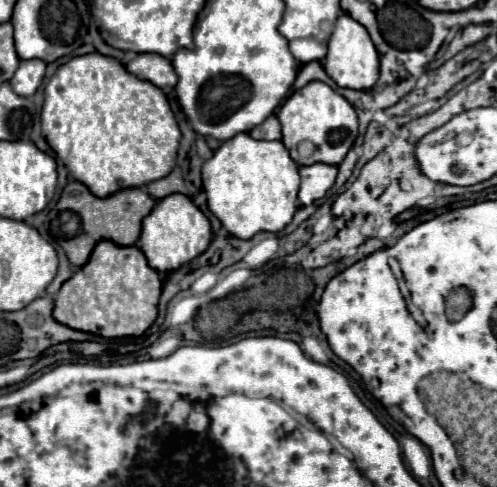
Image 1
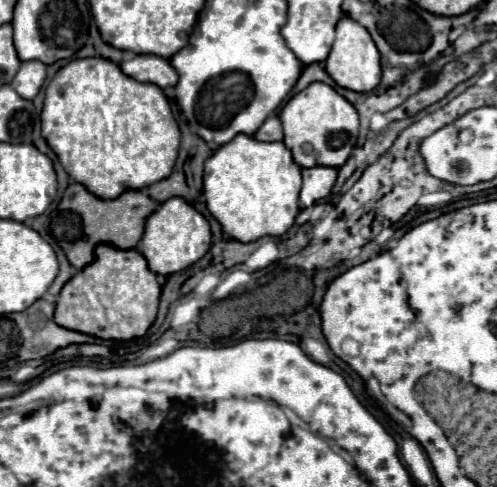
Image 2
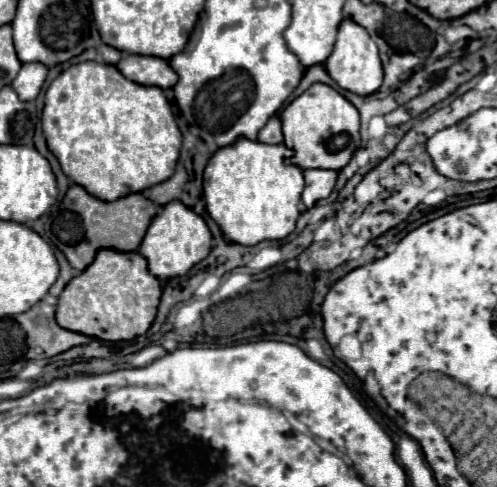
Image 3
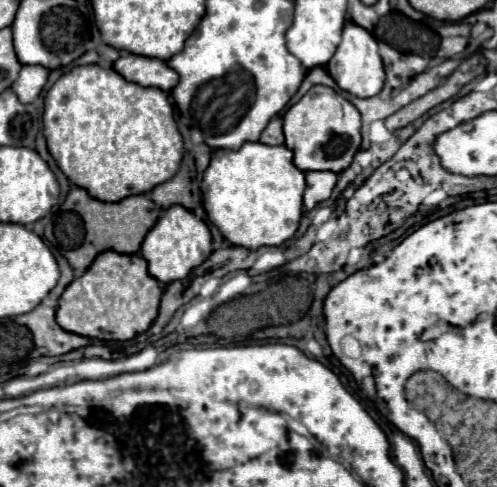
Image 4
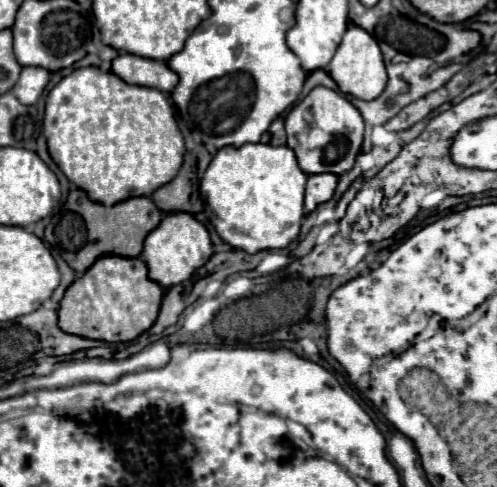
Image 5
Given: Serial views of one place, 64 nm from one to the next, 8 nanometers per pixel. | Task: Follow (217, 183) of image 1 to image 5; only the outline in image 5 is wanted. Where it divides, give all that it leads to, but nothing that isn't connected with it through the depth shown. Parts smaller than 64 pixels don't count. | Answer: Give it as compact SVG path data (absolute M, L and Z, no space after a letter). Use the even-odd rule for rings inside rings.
M258 142L244 144L240 148L220 148L204 174L200 194L204 200L204 214L220 238L234 248L256 254L258 250L286 248L298 236L304 218L304 188L306 174L298 168L294 152L288 146L270 146Z

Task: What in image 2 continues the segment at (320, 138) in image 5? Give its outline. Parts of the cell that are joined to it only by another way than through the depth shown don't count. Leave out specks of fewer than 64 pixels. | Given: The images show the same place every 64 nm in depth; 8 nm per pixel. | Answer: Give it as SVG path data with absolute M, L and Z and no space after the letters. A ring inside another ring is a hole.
M316 82L304 88L304 92L294 94L280 110L280 120L284 126L284 144L292 152L296 164L302 168L312 168L312 166L340 168L358 140L356 108L328 84ZM302 144L310 144L312 152L304 156Z

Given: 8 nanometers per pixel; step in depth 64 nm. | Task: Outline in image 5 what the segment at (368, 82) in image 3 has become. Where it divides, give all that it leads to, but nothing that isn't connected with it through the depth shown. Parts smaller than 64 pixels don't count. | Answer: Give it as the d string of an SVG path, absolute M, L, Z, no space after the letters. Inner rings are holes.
M350 24L332 62L328 64L328 74L334 78L334 82L338 84L340 92L344 94L352 94L360 100L374 100L382 94L384 86L386 86L386 68L384 68L384 60L382 60L382 52L380 46L376 44L376 40L364 32L364 28Z

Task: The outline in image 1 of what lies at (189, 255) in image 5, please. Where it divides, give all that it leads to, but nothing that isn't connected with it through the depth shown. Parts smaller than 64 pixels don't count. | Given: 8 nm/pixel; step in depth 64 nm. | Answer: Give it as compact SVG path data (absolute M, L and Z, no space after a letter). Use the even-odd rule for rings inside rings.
M172 194L166 196L164 200L158 200L156 208L142 220L142 234L136 246L144 252L148 264L154 270L168 272L200 256L208 248L210 240L212 240L212 228L208 218L200 212L200 208L188 196Z

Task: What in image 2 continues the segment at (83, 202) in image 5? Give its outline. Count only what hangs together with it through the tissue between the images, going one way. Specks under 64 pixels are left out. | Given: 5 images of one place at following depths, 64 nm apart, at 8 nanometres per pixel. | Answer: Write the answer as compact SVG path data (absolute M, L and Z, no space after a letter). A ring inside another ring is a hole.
M72 182L58 208L66 208L66 210L72 210L76 214L80 214L82 218L82 236L76 238L76 240L70 240L70 238L60 238L60 246L62 250L66 252L70 264L74 268L84 268L86 264L92 262L92 254L94 254L94 246L102 244L102 242L108 242L116 248L134 248L138 244L138 240L142 238L142 232L144 232L144 220L156 210L156 202L144 194L142 190L132 190L132 192L124 192L120 194L116 200L100 200L96 196L92 196L82 184L78 182Z

